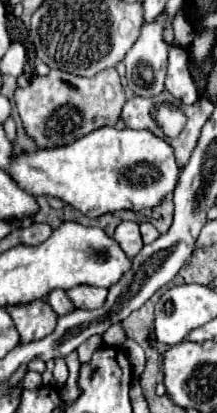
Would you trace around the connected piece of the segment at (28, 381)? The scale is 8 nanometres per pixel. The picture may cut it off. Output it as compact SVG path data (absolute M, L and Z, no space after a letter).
M27 371L25 377L19 381L17 387L21 389L37 389L41 385L41 373L35 373L35 371Z

